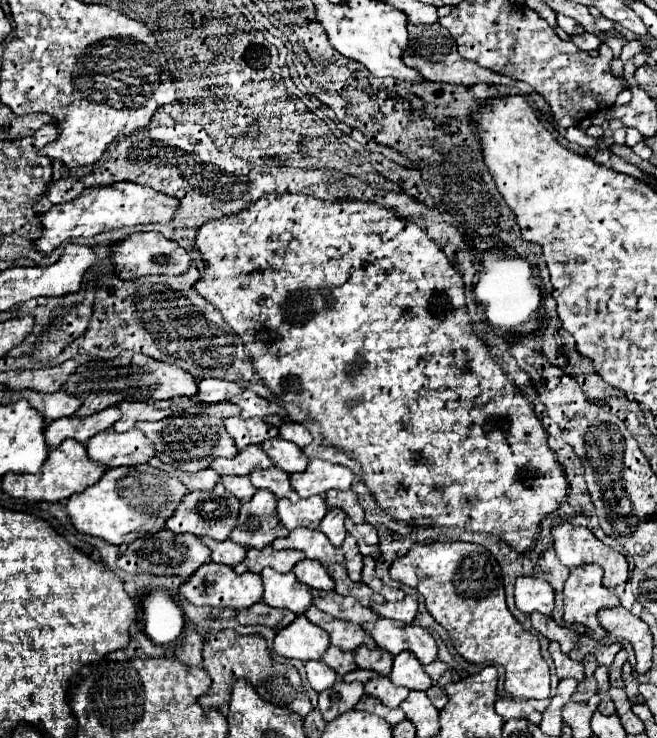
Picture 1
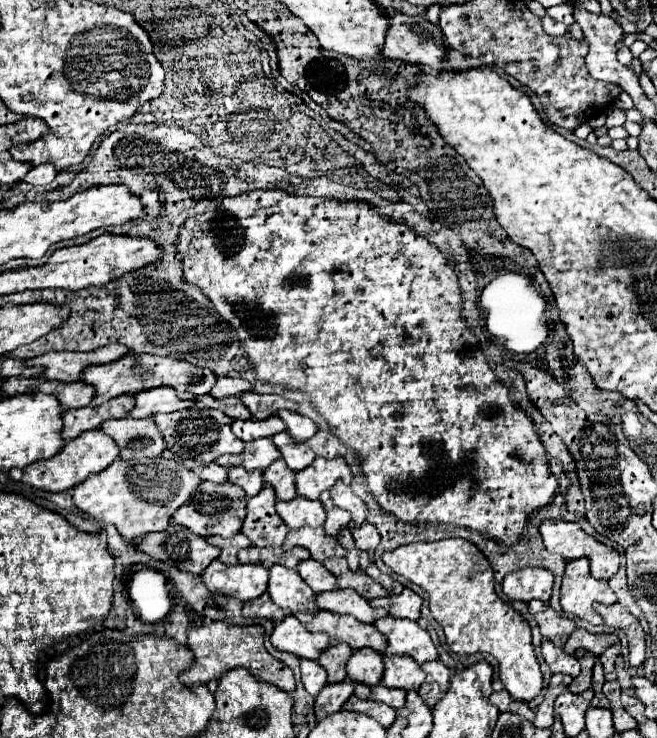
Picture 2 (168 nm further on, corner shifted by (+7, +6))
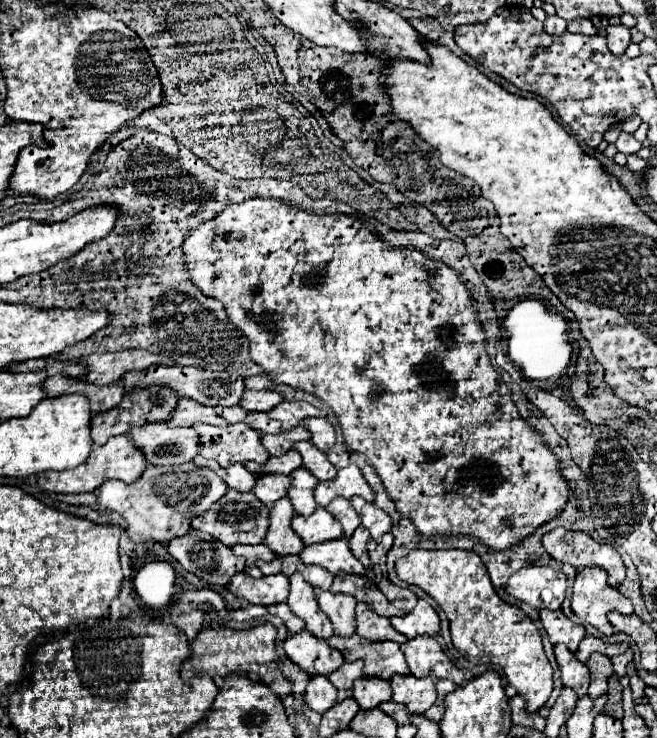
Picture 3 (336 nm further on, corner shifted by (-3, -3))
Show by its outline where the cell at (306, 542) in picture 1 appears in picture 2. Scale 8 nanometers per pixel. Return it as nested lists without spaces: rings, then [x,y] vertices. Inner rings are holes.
[[[303,526],[299,530],[291,530],[283,542],[283,550],[291,550],[295,546],[303,546],[311,552],[311,558],[317,562],[323,562],[331,556],[345,556],[345,550],[339,546],[337,538],[331,538],[325,534],[323,526],[311,528]]]

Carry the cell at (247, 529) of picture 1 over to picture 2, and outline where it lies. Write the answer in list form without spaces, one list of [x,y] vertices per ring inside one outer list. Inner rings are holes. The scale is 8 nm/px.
[[[267,484],[257,496],[247,502],[247,518],[241,532],[259,548],[279,548],[289,532],[275,512],[275,490]]]

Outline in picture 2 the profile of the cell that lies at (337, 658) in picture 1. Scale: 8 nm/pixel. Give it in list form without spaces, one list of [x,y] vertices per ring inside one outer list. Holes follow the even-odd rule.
[[[337,644],[337,646],[331,646],[327,648],[321,658],[317,660],[329,674],[329,682],[335,684],[335,682],[343,682],[347,678],[347,672],[345,672],[345,664],[347,660],[351,658],[353,650],[345,644]]]

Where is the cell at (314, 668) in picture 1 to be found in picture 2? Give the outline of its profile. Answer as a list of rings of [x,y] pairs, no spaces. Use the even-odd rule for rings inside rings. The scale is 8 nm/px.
[[[301,660],[301,682],[303,682],[305,690],[307,690],[311,696],[317,696],[319,690],[327,684],[325,668],[319,666],[317,662]]]

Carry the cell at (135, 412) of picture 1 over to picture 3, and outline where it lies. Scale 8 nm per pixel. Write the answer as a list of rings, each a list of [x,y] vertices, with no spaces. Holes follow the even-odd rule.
[[[179,399],[177,407],[173,409],[171,417],[165,421],[169,427],[189,427],[193,423],[213,423],[213,425],[221,425],[225,419],[221,419],[213,407],[205,407],[195,403],[193,399]]]

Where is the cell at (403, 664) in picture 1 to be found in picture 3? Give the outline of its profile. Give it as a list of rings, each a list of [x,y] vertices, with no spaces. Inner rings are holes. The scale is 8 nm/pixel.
[[[393,675],[393,701],[407,705],[411,713],[425,713],[437,701],[433,679],[415,679],[415,675]]]

